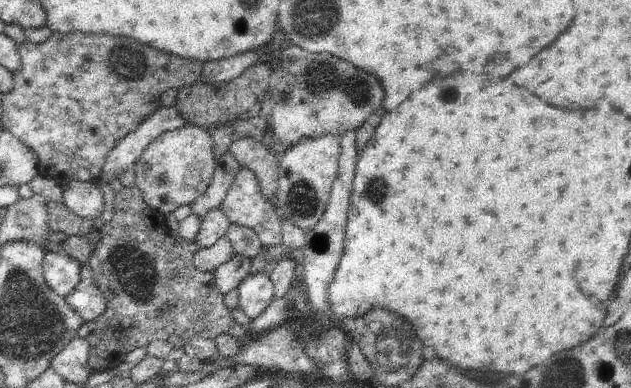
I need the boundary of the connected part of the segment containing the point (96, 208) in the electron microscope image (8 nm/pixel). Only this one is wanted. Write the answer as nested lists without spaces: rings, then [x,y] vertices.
[[[72,180],[63,187],[63,204],[83,218],[100,217],[104,209],[104,198],[98,181]]]

